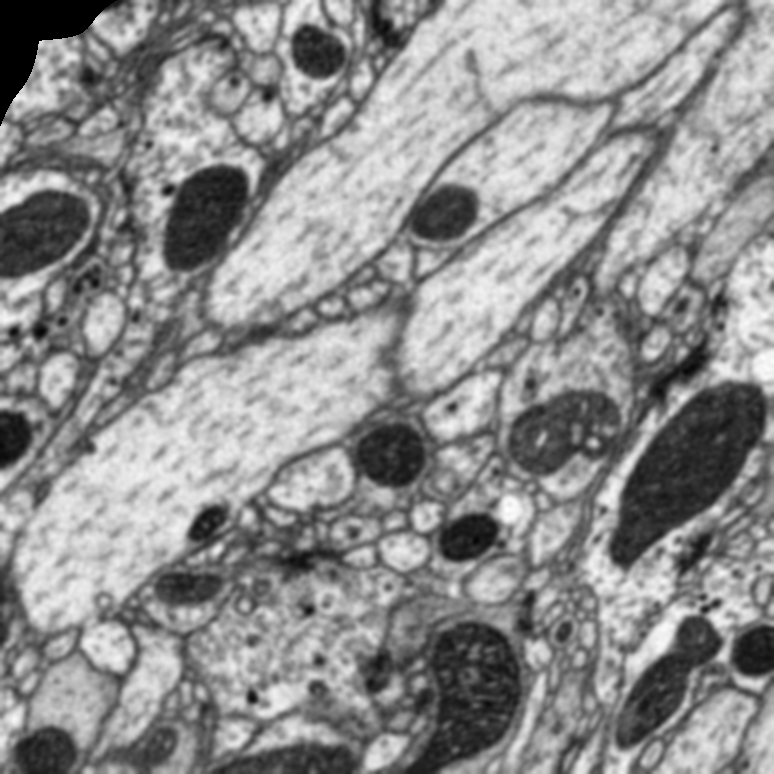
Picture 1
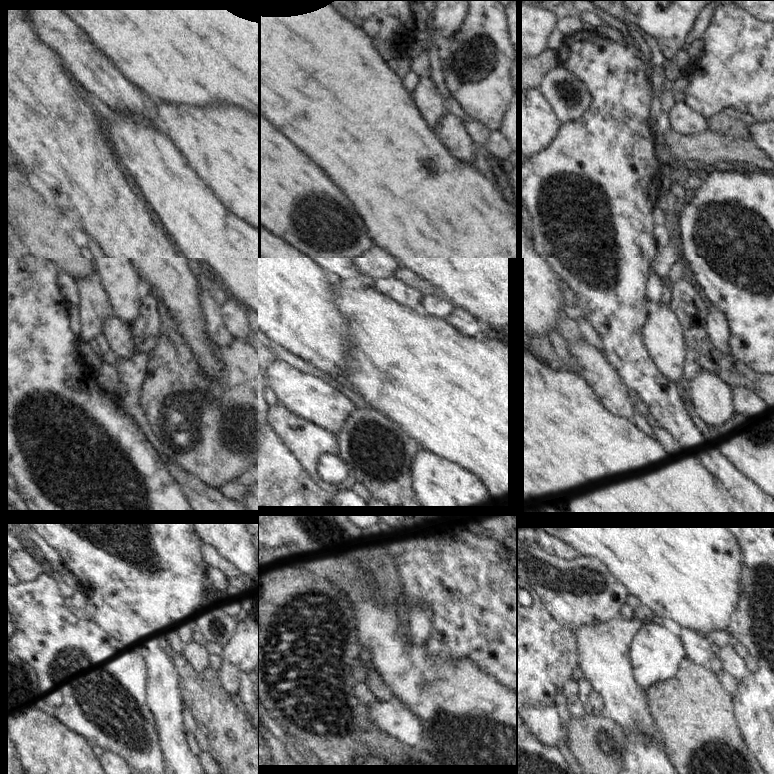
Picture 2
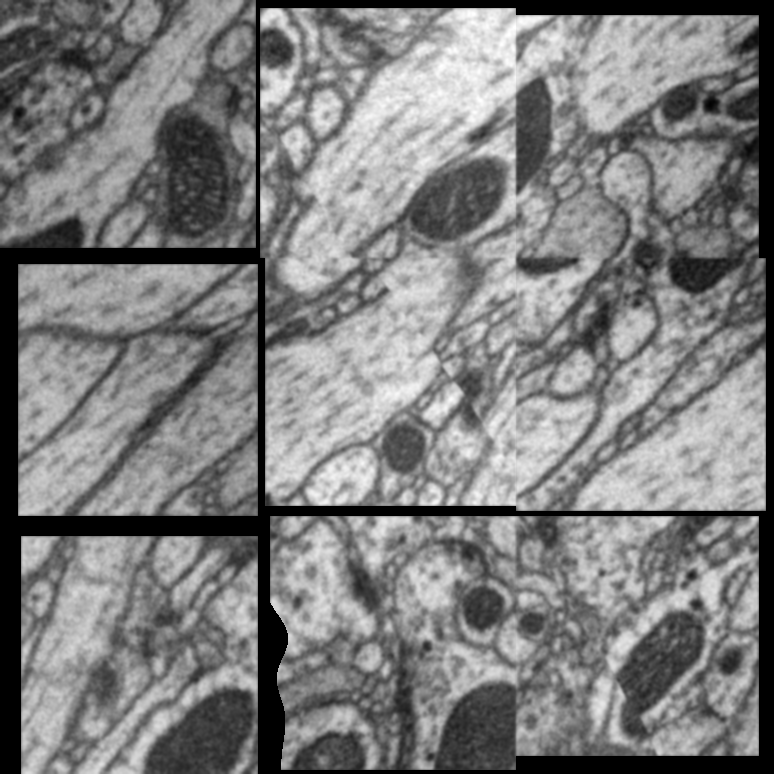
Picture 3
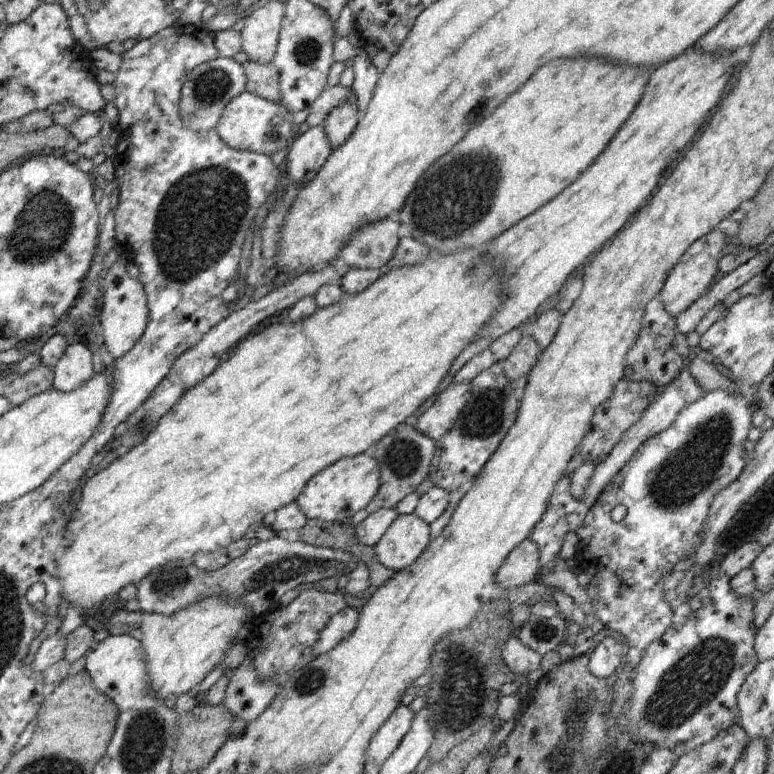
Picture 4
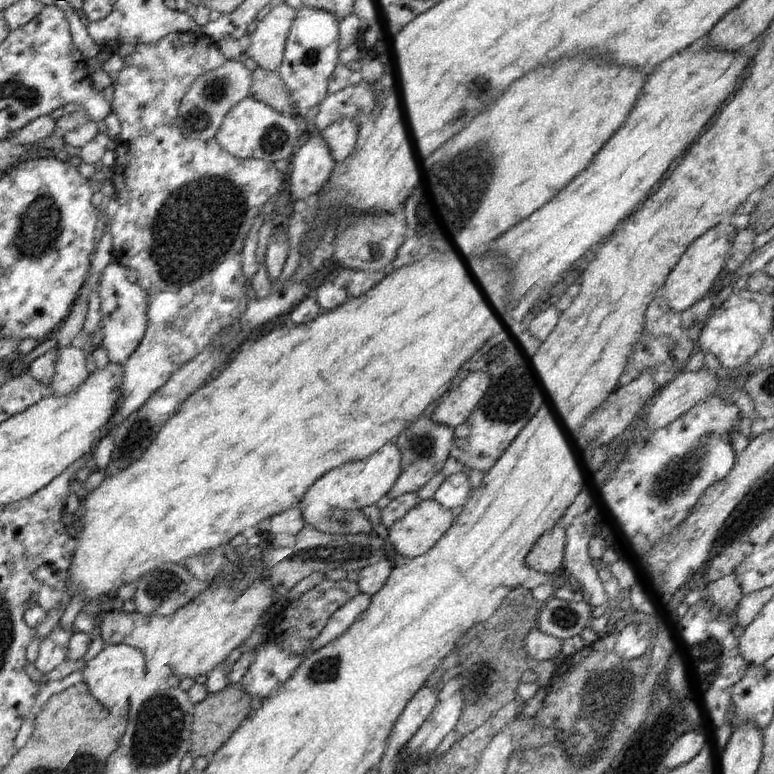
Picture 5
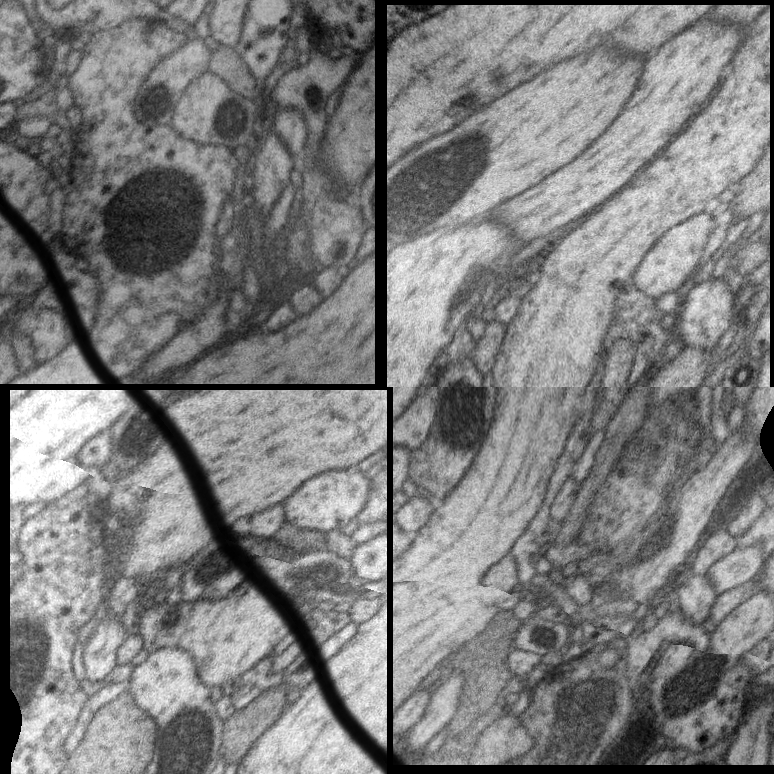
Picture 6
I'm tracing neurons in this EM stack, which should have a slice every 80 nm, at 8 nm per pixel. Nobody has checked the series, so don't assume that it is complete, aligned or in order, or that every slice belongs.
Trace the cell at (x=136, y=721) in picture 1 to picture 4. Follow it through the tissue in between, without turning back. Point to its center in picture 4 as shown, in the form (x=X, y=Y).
(x=181, y=649)

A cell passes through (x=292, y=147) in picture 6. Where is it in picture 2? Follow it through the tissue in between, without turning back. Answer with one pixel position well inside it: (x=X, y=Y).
(x=431, y=106)

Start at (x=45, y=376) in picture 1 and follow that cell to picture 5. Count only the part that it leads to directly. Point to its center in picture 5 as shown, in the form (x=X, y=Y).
(x=71, y=371)

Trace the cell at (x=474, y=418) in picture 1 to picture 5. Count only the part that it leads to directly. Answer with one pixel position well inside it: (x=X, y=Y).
(x=456, y=410)

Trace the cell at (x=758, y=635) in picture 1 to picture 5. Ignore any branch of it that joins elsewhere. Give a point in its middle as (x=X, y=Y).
(x=755, y=697)

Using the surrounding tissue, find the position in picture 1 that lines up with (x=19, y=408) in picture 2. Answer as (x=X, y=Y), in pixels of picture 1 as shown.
(x=754, y=406)

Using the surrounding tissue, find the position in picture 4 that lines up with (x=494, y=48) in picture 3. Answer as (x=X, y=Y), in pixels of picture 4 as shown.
(x=464, y=42)

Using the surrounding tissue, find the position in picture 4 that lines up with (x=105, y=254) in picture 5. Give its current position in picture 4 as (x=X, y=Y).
(x=110, y=247)

